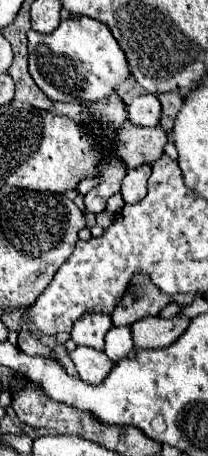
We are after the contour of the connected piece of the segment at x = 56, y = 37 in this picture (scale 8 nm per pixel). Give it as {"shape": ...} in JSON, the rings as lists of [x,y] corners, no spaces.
{"shape":[[[67,16],[61,20],[57,32],[45,36],[35,30],[27,32],[29,38],[29,72],[35,84],[45,92],[53,102],[71,102],[71,104],[89,104],[109,98],[119,86],[129,78],[129,64],[121,52],[117,40],[93,18],[73,18]]]}

